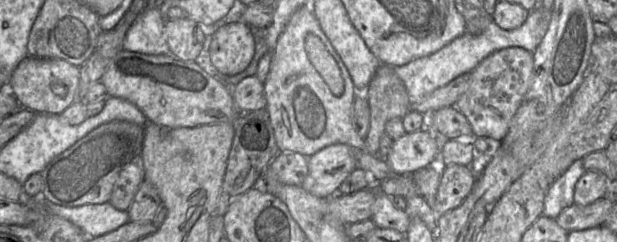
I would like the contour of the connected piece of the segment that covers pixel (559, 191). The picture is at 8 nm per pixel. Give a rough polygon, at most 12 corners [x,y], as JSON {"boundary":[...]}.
{"boundary":[[578,159],[553,181],[544,216],[555,219],[574,204],[575,185],[585,172]]}

